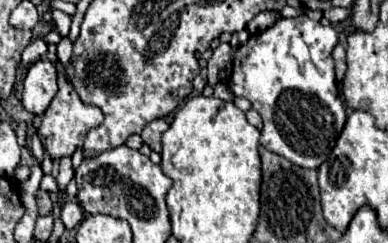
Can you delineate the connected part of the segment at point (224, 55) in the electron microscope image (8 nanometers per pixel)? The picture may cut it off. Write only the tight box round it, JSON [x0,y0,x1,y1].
[206,44,234,88]

